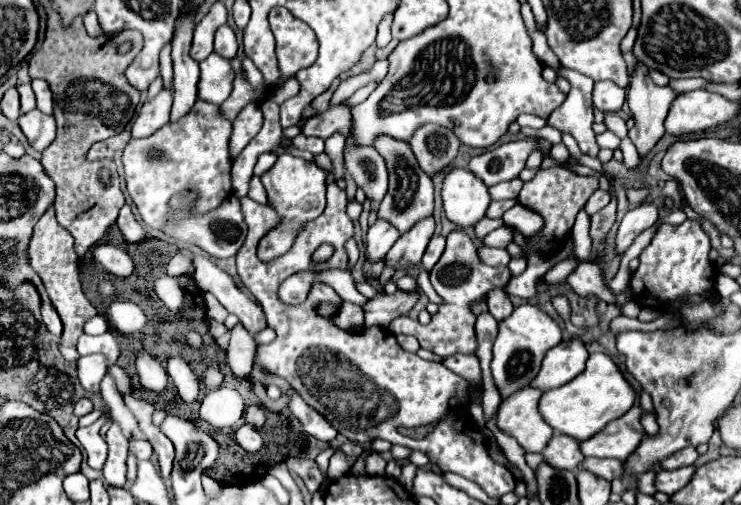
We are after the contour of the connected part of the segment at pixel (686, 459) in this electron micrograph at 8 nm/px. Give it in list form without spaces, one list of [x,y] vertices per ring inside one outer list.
[[[686,447],[682,451],[672,453],[668,459],[664,459],[660,465],[662,469],[678,469],[678,467],[686,467],[686,465],[694,465],[694,461],[698,459],[698,451],[696,447]]]

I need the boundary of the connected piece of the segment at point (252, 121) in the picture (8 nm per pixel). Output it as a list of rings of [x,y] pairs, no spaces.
[[[246,105],[240,115],[234,119],[234,131],[230,137],[230,157],[236,159],[240,151],[252,141],[252,137],[262,129],[262,111],[260,105]]]

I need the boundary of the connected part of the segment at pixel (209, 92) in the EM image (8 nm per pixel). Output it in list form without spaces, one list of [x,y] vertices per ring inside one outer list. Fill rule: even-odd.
[[[210,53],[208,59],[204,59],[200,63],[200,83],[198,83],[198,97],[208,101],[208,103],[216,103],[222,105],[230,93],[232,93],[232,83],[234,83],[234,69],[230,65],[230,59],[218,55],[218,53]]]

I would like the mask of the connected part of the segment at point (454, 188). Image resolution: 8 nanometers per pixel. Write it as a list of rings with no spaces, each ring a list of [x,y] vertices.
[[[456,167],[450,169],[444,179],[442,201],[446,217],[466,229],[484,217],[490,205],[490,195],[488,187],[472,171]]]

